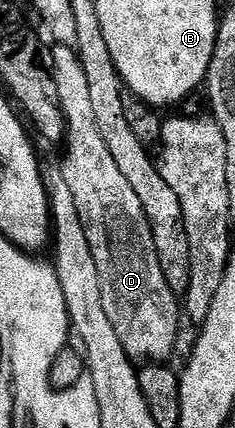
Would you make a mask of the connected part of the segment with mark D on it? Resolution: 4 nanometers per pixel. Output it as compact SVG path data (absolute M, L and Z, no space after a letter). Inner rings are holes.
M57 44L52 47L52 51L53 75L59 91L59 104L65 117L65 159L59 163L59 169L63 180L67 180L67 188L71 188L75 208L79 208L79 220L83 220L83 228L87 232L87 244L91 244L91 256L95 256L99 288L103 292L103 308L111 319L111 324L115 324L115 333L119 335L119 341L123 343L129 358L141 364L164 363L177 346L177 321L183 318L178 295L173 294L171 288L167 288L167 280L163 280L163 268L159 268L159 256L155 252L155 240L151 236L147 212L143 212L139 196L135 196L131 184L127 184L123 172L119 172L115 159L99 132L99 124L95 124L91 84L87 84L81 57L73 46Z

